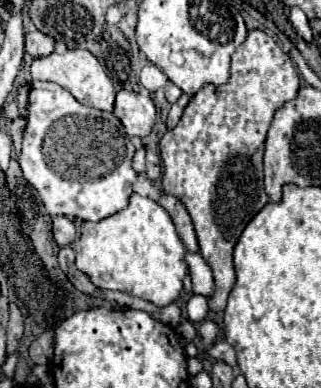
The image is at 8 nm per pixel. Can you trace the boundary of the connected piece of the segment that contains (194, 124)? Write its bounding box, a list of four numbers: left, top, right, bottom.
[159,31,299,315]

